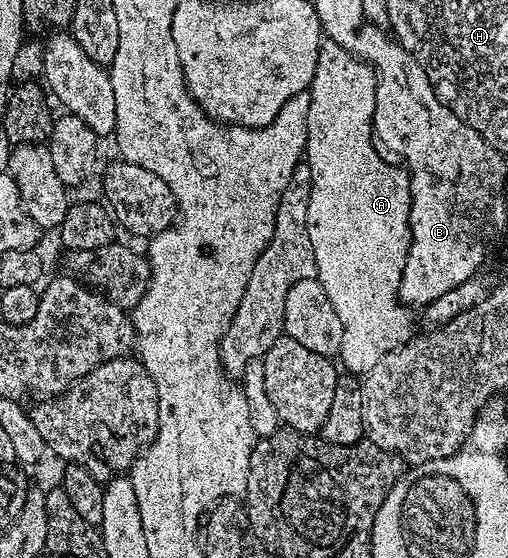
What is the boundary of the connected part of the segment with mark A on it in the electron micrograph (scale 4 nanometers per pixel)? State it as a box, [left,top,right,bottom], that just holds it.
[306,39,412,377]

